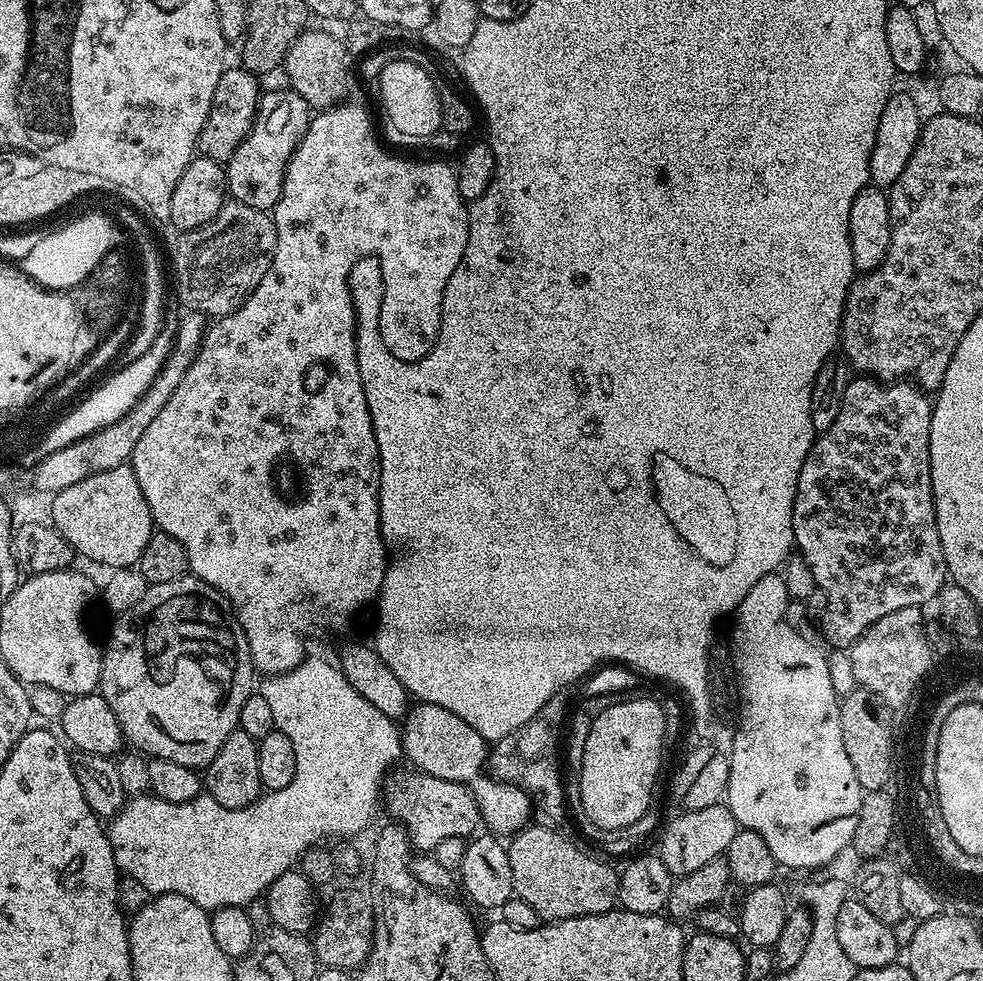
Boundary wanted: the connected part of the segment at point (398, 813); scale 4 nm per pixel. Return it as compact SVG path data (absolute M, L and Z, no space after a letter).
M411 771L405 776L393 775L392 785L390 780L386 788L386 808L388 804L392 811L391 819L404 829L411 847L413 844L416 850L428 854L438 846L438 842L459 836L471 837L481 827L480 811L472 797L471 787Z

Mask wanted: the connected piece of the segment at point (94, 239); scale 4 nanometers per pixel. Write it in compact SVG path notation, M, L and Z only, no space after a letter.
M92 212L89 216L80 216L77 220L62 225L57 232L52 232L49 236L41 235L37 239L34 250L30 250L30 254L23 257L23 275L47 290L74 288L95 270L107 252L118 246L116 244L120 236L121 229L111 215L103 216L100 212Z

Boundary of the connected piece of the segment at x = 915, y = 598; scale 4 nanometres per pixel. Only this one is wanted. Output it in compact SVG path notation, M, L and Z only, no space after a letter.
M857 375L849 379L846 394L840 403L840 413L838 418L834 418L834 426L817 435L812 441L810 454L806 454L806 462L802 462L802 474L798 474L798 486L794 494L792 511L795 547L798 549L798 556L804 560L814 576L816 586L826 594L826 610L818 617L818 623L820 623L820 632L824 635L825 642L833 644L836 648L851 649L859 636L866 630L870 630L874 622L878 622L878 618L886 618L886 614L894 614L894 610L906 610L906 606L920 606L926 598L934 598L940 587L949 579L946 558L942 554L942 538L938 538L938 522L930 478L932 405L933 401L929 399L924 389L915 383L877 382L867 375Z

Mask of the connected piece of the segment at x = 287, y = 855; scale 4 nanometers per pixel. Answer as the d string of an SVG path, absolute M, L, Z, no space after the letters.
M305 658L301 664L294 666L290 671L277 676L269 676L263 682L265 684L261 688L259 685L258 692L259 695L266 698L266 703L270 705L270 710L274 714L276 731L286 734L286 738L290 738L290 743L294 746L294 754L298 754L298 770L294 770L294 782L290 782L290 786L282 786L282 790L265 791L259 800L255 800L245 808L227 808L216 801L213 796L207 794L195 796L193 800L186 802L166 802L151 794L131 797L107 825L108 841L110 850L114 850L114 862L117 869L125 876L136 878L151 894L166 892L182 894L186 898L190 898L190 902L194 902L206 910L215 910L222 906L243 908L251 905L261 899L262 894L267 892L280 875L295 869L300 857L309 848L317 847L321 842L335 841L337 838L354 838L350 836L358 835L375 818L376 807L379 804L381 807L382 785L389 775L388 767L402 756L402 732L397 721L386 718L386 714L382 714L382 710L378 710L371 702L366 702L366 698L362 698L362 694L358 694L358 690L354 690L354 686L350 686L350 682L335 663L327 664L324 660Z

